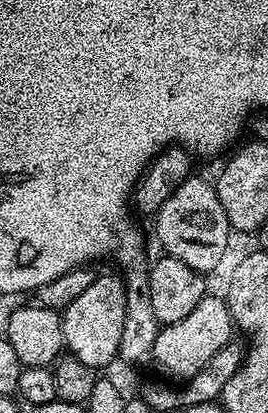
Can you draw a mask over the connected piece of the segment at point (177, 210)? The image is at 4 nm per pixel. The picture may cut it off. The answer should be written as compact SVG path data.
M198 176L186 178L177 192L173 192L173 196L169 196L165 204L161 204L153 221L155 238L166 257L181 260L181 264L187 264L204 276L214 275L217 263L225 256L225 248L233 231L210 181L206 182Z

